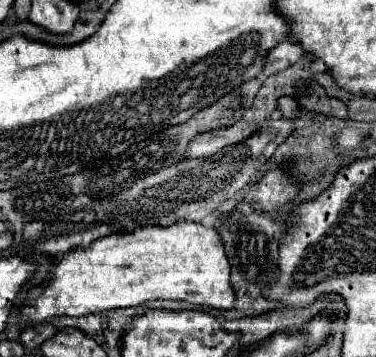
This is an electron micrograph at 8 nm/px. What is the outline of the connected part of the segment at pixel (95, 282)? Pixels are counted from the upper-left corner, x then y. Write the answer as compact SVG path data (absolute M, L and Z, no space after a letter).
M175 223L169 227L143 227L133 233L119 233L111 237L103 237L103 241L91 243L87 249L75 249L67 253L53 269L51 279L43 287L35 287L29 297L31 305L21 309L23 323L45 321L55 315L81 317L89 313L101 313L119 307L137 307L145 301L153 299L171 299L171 301L187 301L195 305L209 305L215 309L231 309L235 305L235 297L231 297L227 257L223 257L223 245L219 245L219 235L213 227L205 227L201 223Z

